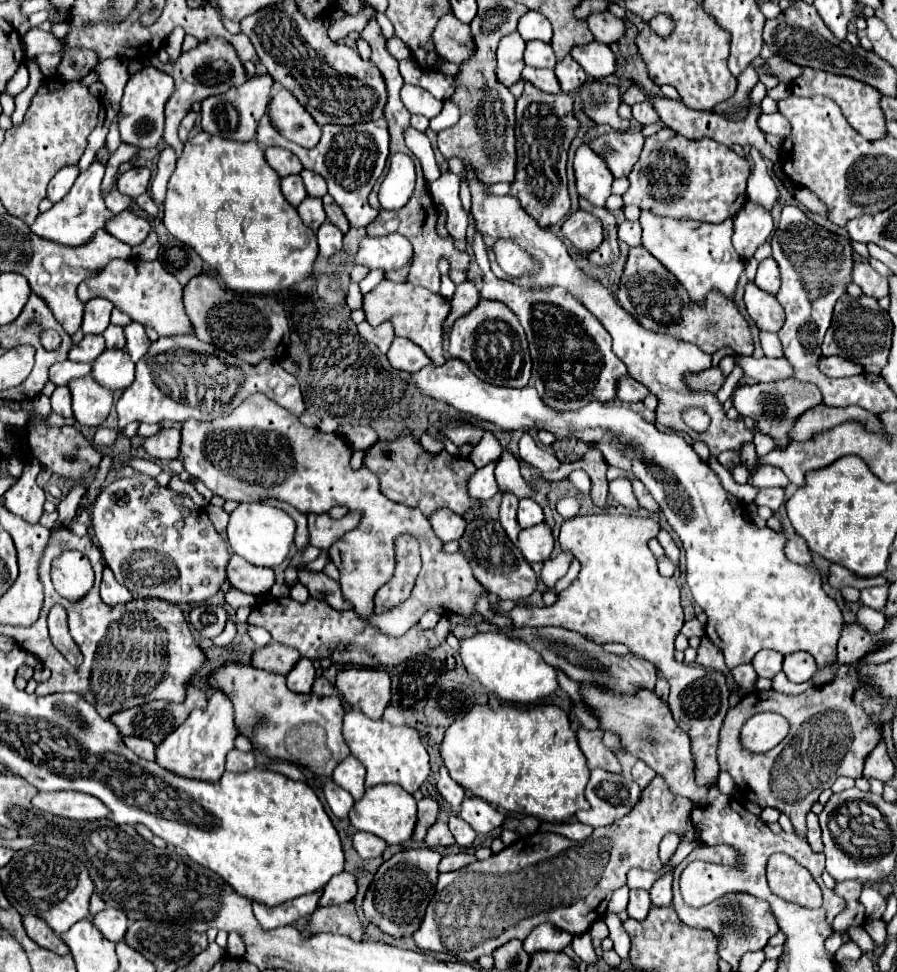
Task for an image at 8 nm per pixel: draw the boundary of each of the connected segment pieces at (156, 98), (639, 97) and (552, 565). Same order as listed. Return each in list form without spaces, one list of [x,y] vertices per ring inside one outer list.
[[[144,66],[140,72],[130,76],[124,96],[122,96],[122,110],[118,114],[118,126],[122,142],[136,142],[140,148],[154,148],[164,132],[164,104],[174,92],[174,80],[166,72]]]
[[[632,84],[632,86],[622,94],[622,98],[624,98],[626,104],[634,106],[636,102],[644,102],[644,100],[646,100],[646,92],[644,92],[638,84]]]
[[[560,552],[556,558],[550,558],[548,562],[544,562],[544,568],[542,568],[542,572],[540,572],[540,580],[544,582],[544,586],[546,586],[548,590],[554,590],[556,582],[568,572],[570,560],[572,560],[572,554]]]

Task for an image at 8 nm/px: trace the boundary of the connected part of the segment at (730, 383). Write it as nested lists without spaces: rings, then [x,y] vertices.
[[[735,364],[733,371],[726,378],[726,381],[722,385],[722,388],[720,388],[720,390],[718,390],[716,393],[716,397],[720,403],[723,404],[731,396],[739,382],[739,379],[743,375],[744,373],[742,368],[738,364]]]

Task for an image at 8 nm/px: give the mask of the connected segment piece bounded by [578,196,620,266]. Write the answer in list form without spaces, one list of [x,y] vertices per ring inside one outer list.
[[[582,196],[578,200],[580,200],[582,210],[588,210],[588,212],[600,216],[602,224],[604,224],[604,242],[600,244],[600,248],[596,252],[590,254],[590,262],[594,262],[596,266],[606,266],[606,264],[616,262],[618,252],[620,252],[618,250],[618,236],[616,236],[616,218],[606,208],[598,208],[598,206],[588,204],[588,200],[584,200]]]

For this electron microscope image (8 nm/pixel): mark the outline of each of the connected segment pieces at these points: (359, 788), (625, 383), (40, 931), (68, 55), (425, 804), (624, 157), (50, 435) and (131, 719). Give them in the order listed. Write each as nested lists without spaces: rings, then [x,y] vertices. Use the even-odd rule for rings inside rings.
[[[350,754],[346,760],[342,760],[336,766],[336,770],[332,774],[332,780],[338,786],[342,786],[344,790],[348,790],[354,796],[354,800],[358,800],[364,794],[364,788],[366,788],[364,786],[364,774],[366,774],[364,764],[356,756]]]
[[[620,376],[620,378],[616,380],[616,398],[622,400],[622,402],[628,402],[628,404],[640,402],[640,400],[644,400],[644,396],[648,396],[648,394],[650,394],[648,388],[642,386],[640,382],[636,382],[636,380],[630,378],[630,376]]]
[[[26,916],[24,918],[24,928],[26,928],[26,934],[42,948],[48,948],[52,950],[54,954],[68,954],[68,946],[64,946],[62,938],[58,934],[52,932],[52,928],[42,920],[42,918],[36,918],[36,916]]]
[[[68,48],[64,52],[64,58],[58,66],[58,74],[64,80],[82,80],[86,74],[90,74],[98,66],[98,56],[94,50],[82,50],[82,48]]]
[[[422,798],[418,802],[418,822],[416,822],[416,828],[414,828],[414,834],[412,834],[414,842],[424,840],[428,828],[436,822],[436,816],[438,816],[438,804],[432,798]]]
[[[640,130],[610,132],[594,138],[590,144],[592,150],[596,150],[600,156],[606,158],[614,178],[620,178],[620,176],[628,176],[634,164],[638,162],[638,156],[644,146],[644,136]]]
[[[30,400],[26,402],[20,402],[20,408],[28,414],[28,432],[26,432],[26,440],[28,440],[28,450],[34,458],[38,458],[46,468],[50,468],[52,472],[56,474],[62,474],[62,476],[68,476],[72,480],[82,480],[82,476],[86,474],[86,470],[90,468],[98,468],[100,460],[102,460],[102,454],[98,452],[98,448],[94,444],[90,444],[88,440],[84,440],[84,436],[74,428],[74,426],[48,426],[46,424],[46,418],[36,414],[34,412],[34,406]],[[66,454],[72,454],[76,456],[74,462],[66,460],[64,456]]]
[[[188,686],[188,698],[184,704],[166,704],[164,700],[156,700],[112,714],[110,720],[124,736],[140,736],[160,744],[196,708],[206,708],[206,696],[196,686]]]

